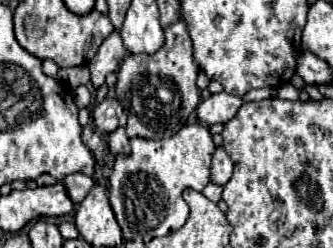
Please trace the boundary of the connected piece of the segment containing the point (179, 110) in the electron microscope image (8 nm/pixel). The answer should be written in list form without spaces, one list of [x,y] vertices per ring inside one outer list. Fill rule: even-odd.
[[[180,20],[166,28],[166,42],[156,54],[136,54],[128,56],[120,70],[118,70],[118,82],[116,82],[116,98],[124,106],[124,112],[128,116],[126,134],[128,138],[140,136],[140,138],[170,138],[186,124],[188,116],[196,110],[200,102],[200,90],[196,86],[198,76],[198,64],[194,60],[192,52],[192,40],[186,28],[186,22]],[[158,88],[170,88],[172,90],[172,102],[166,104],[158,98]]]

